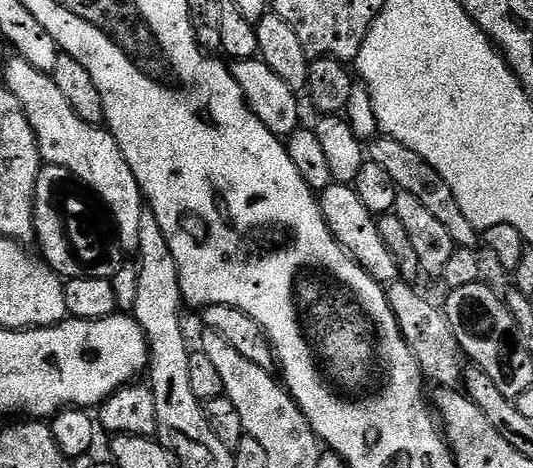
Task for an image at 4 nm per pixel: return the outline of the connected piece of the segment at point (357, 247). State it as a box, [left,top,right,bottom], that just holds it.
[319,184,402,287]

